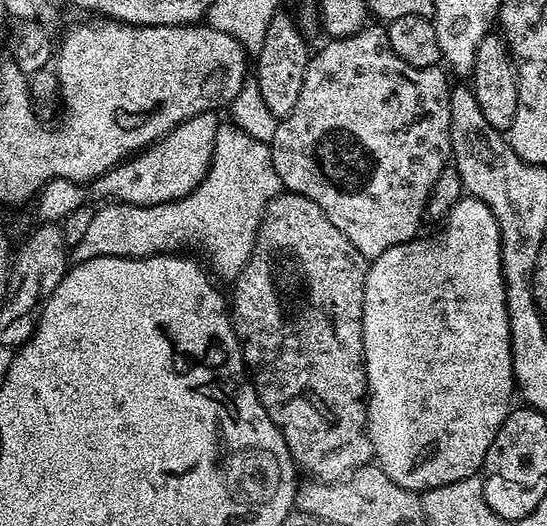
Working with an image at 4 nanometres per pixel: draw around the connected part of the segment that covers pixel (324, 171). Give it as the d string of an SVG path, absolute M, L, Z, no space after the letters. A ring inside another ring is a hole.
M363 27L356 33L348 34L345 37L334 37L325 40L325 42L325 45L317 53L315 50L309 56L298 101L294 103L291 113L277 124L272 136L270 148L274 171L280 176L281 186L287 192L301 193L306 199L318 203L318 207L322 207L326 219L330 219L330 223L334 223L334 227L338 227L338 231L342 231L342 235L348 240L349 246L361 258L375 259L381 257L386 251L390 251L390 247L398 247L417 236L418 230L416 228L420 225L420 215L422 217L425 214L432 184L438 179L440 172L449 164L448 95L450 84L448 85L447 79L444 78L445 70L443 68L419 69L404 62L391 49L383 28L370 29L370 27Z

